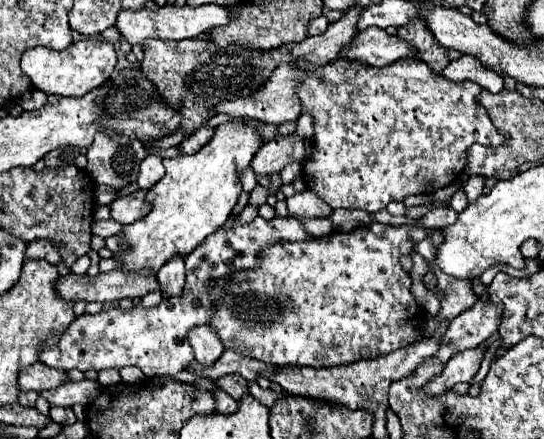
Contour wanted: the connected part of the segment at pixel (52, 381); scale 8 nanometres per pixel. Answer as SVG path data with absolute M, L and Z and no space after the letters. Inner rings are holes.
M34 362L32 366L22 368L22 372L18 372L18 388L20 390L34 390L34 392L42 392L48 388L58 388L60 384L68 382L66 372L58 372L54 368L48 368L42 362Z

